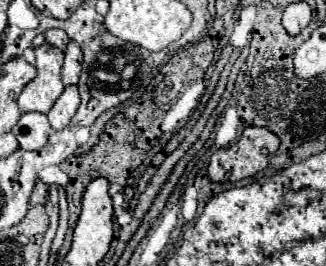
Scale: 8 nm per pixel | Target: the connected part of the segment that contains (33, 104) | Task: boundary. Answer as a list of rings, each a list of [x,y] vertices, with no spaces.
[[[48,43],[34,49],[36,51],[36,69],[38,75],[32,79],[18,97],[20,113],[48,113],[54,101],[62,95],[64,85],[60,79],[60,69],[64,61],[64,53]]]

